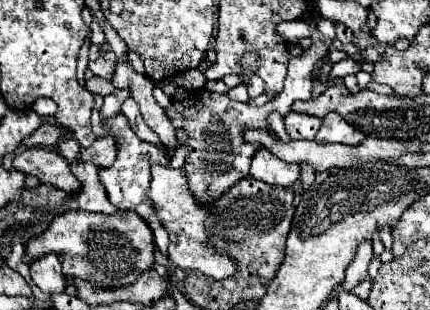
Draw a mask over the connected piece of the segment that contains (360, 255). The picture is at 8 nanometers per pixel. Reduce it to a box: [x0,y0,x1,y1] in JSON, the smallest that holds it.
[341,241,373,291]

